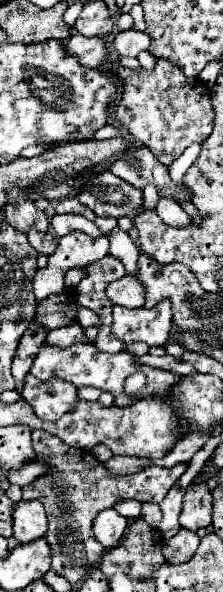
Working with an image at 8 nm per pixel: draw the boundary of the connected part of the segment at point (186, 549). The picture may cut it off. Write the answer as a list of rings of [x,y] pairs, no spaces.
[[[180,530],[174,538],[166,540],[162,552],[164,552],[166,562],[182,564],[182,562],[188,562],[194,556],[198,544],[200,544],[200,538],[196,536],[196,532]]]

